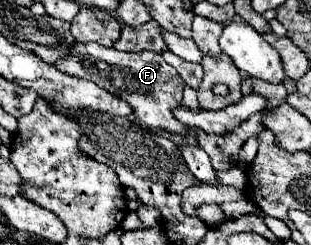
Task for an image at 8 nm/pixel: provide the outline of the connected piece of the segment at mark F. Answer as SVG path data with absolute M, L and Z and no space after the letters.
M75 44L69 56L65 56L61 62L55 62L59 70L65 70L65 74L73 74L77 78L85 78L95 82L99 88L123 98L131 110L133 118L141 124L147 124L149 128L161 128L169 134L177 134L181 138L187 138L189 130L185 124L181 124L173 110L181 104L185 82L181 82L181 76L177 70L173 70L161 54L155 52L119 52L115 48L103 48L99 44Z

